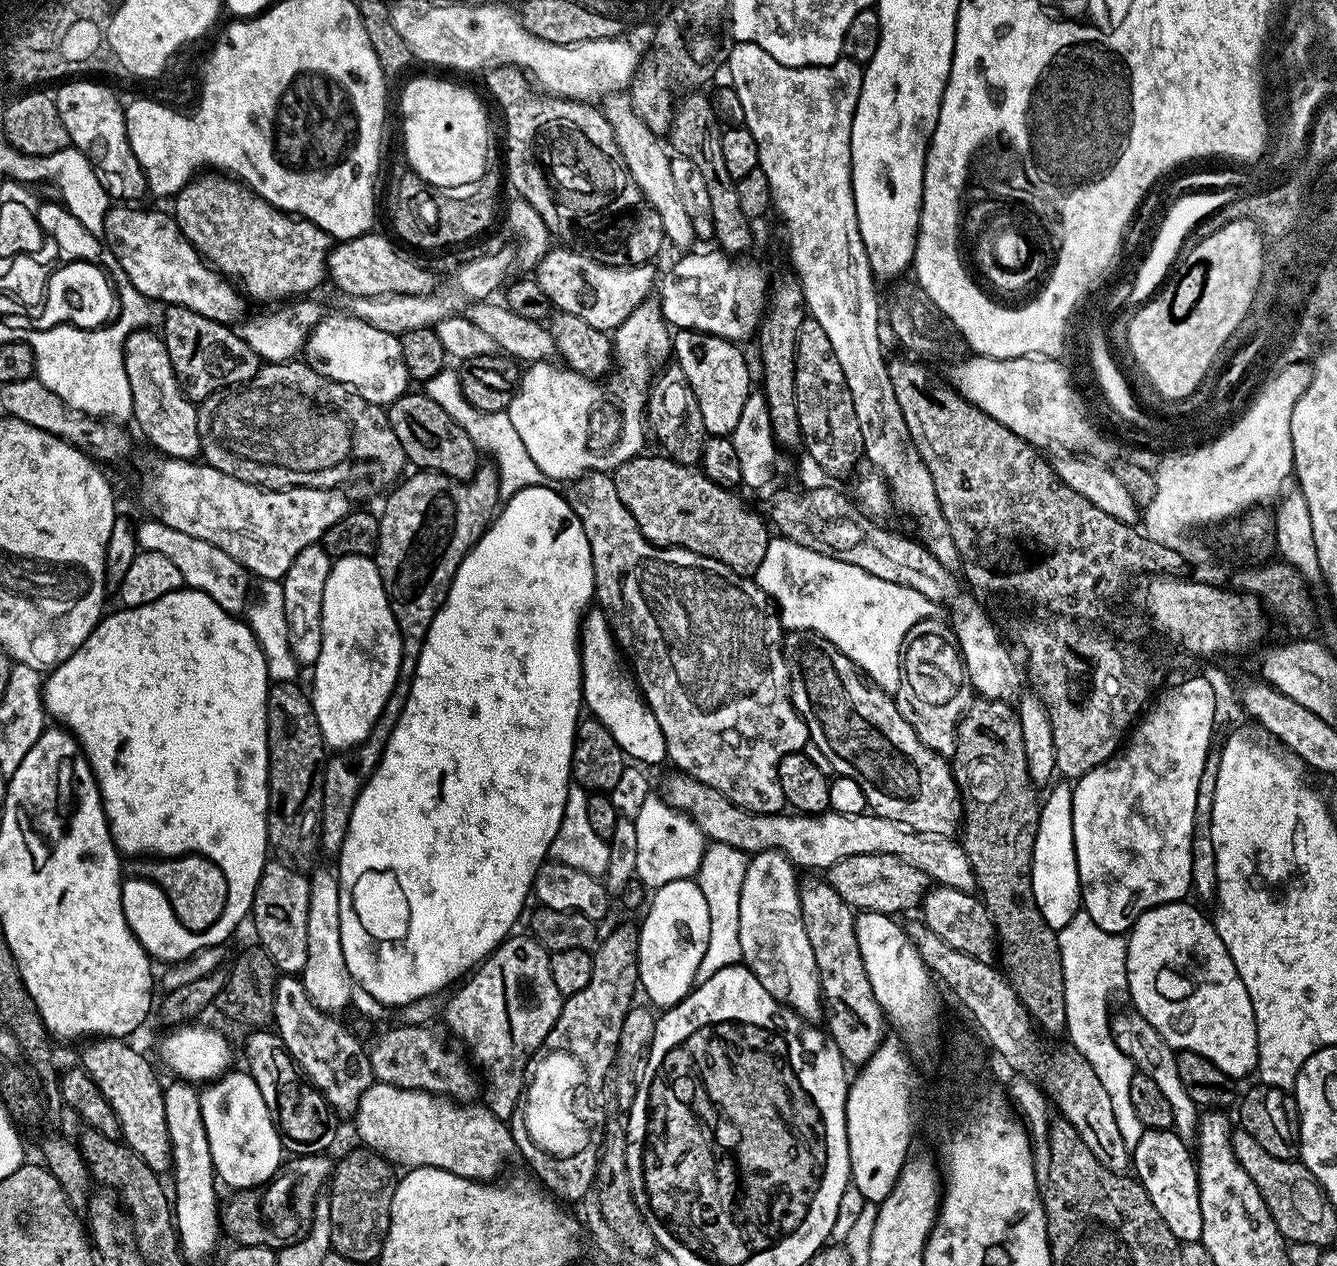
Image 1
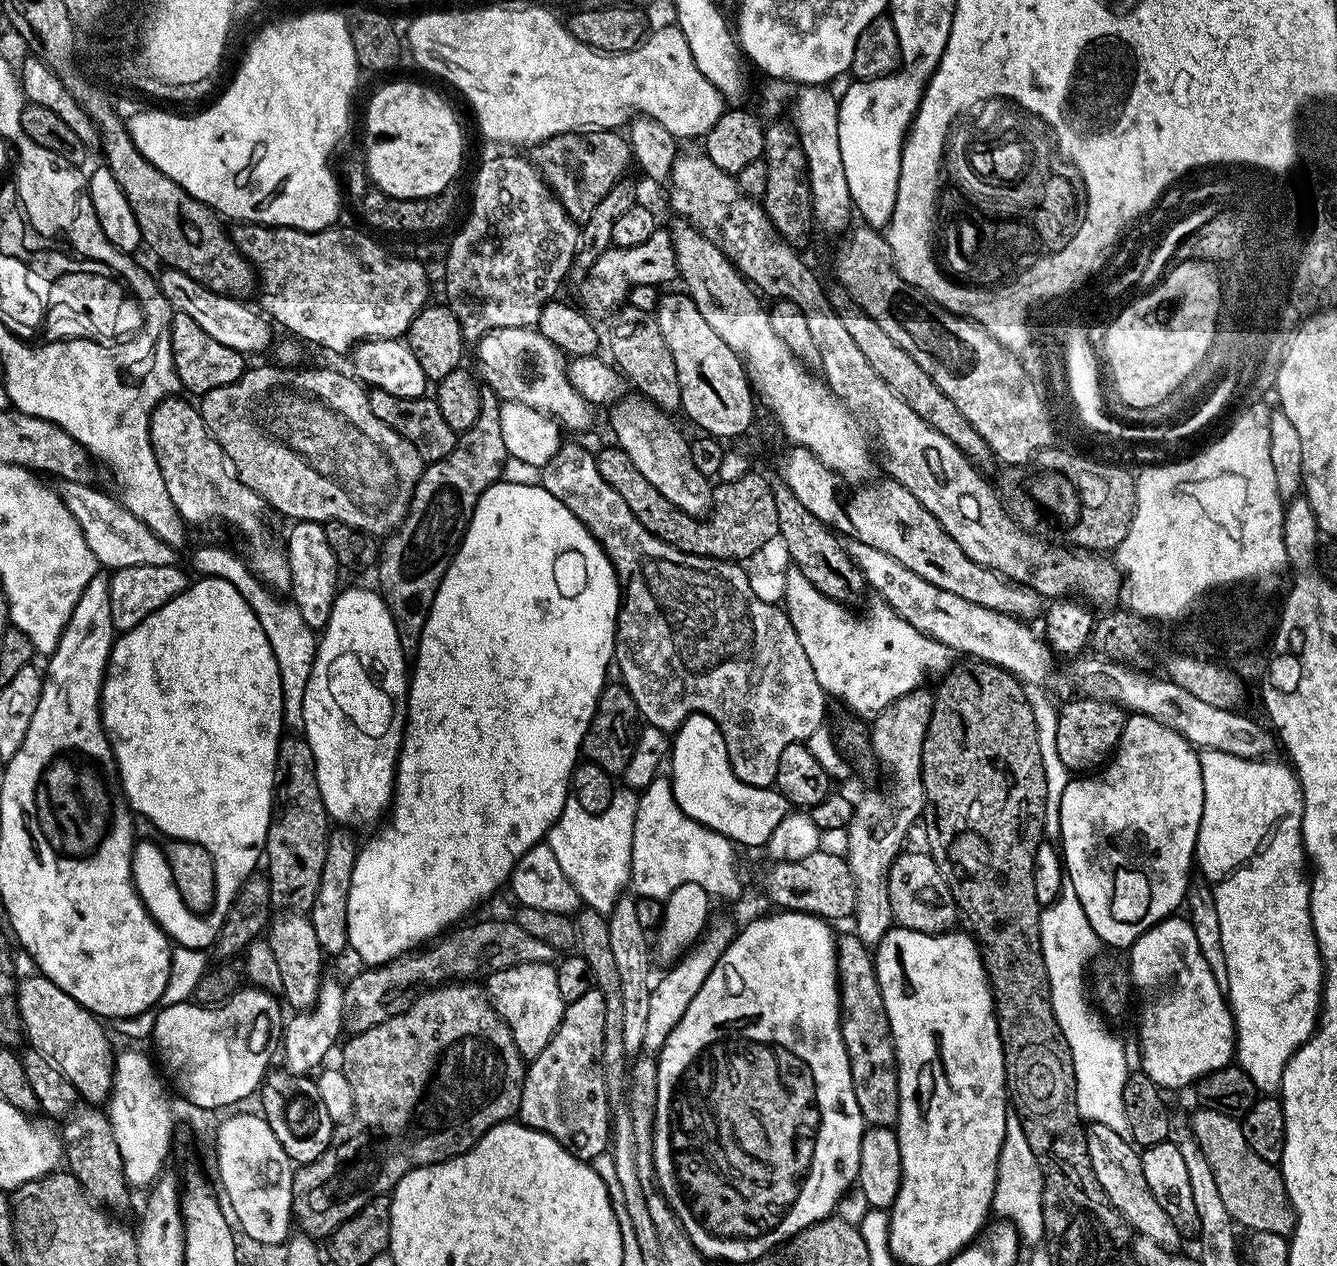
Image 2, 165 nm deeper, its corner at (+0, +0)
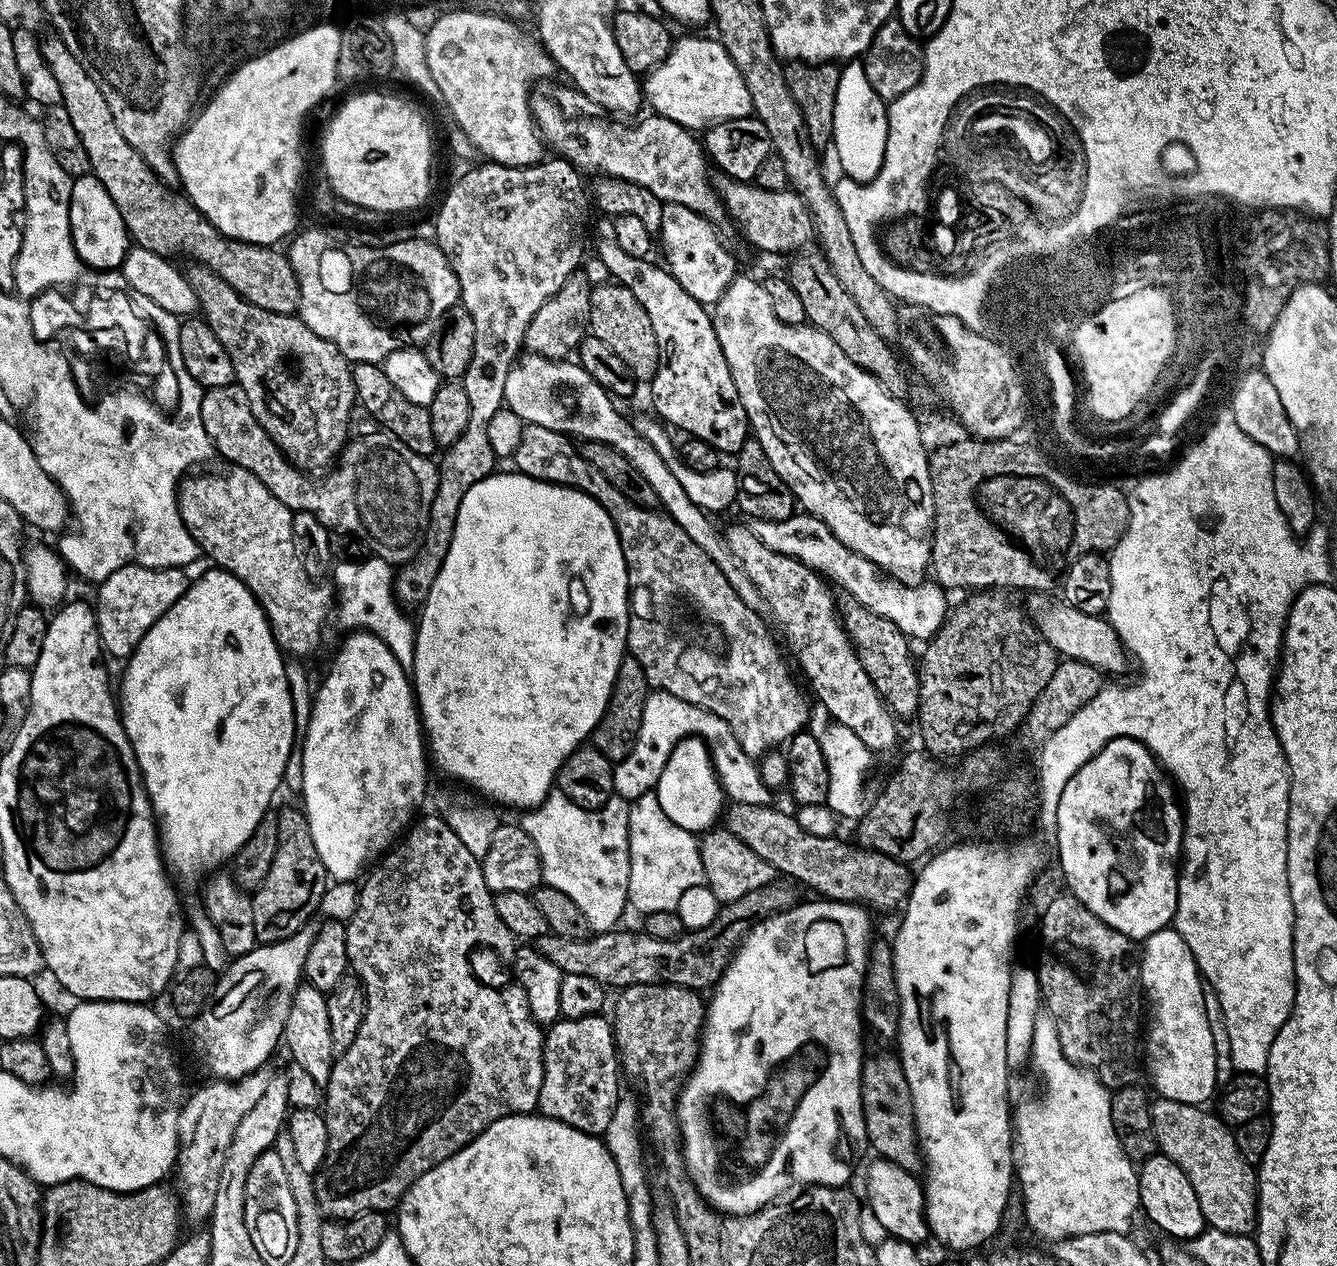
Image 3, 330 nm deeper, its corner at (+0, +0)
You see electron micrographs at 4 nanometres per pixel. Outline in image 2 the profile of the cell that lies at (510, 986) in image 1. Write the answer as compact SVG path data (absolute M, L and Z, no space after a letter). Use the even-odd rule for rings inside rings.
M523 964L494 972L487 977L486 995L506 1022L510 1034L514 1034L514 1046L518 1046L521 1056L528 1062L536 1060L558 1030L566 1007L562 994L558 994L555 967L552 964Z

